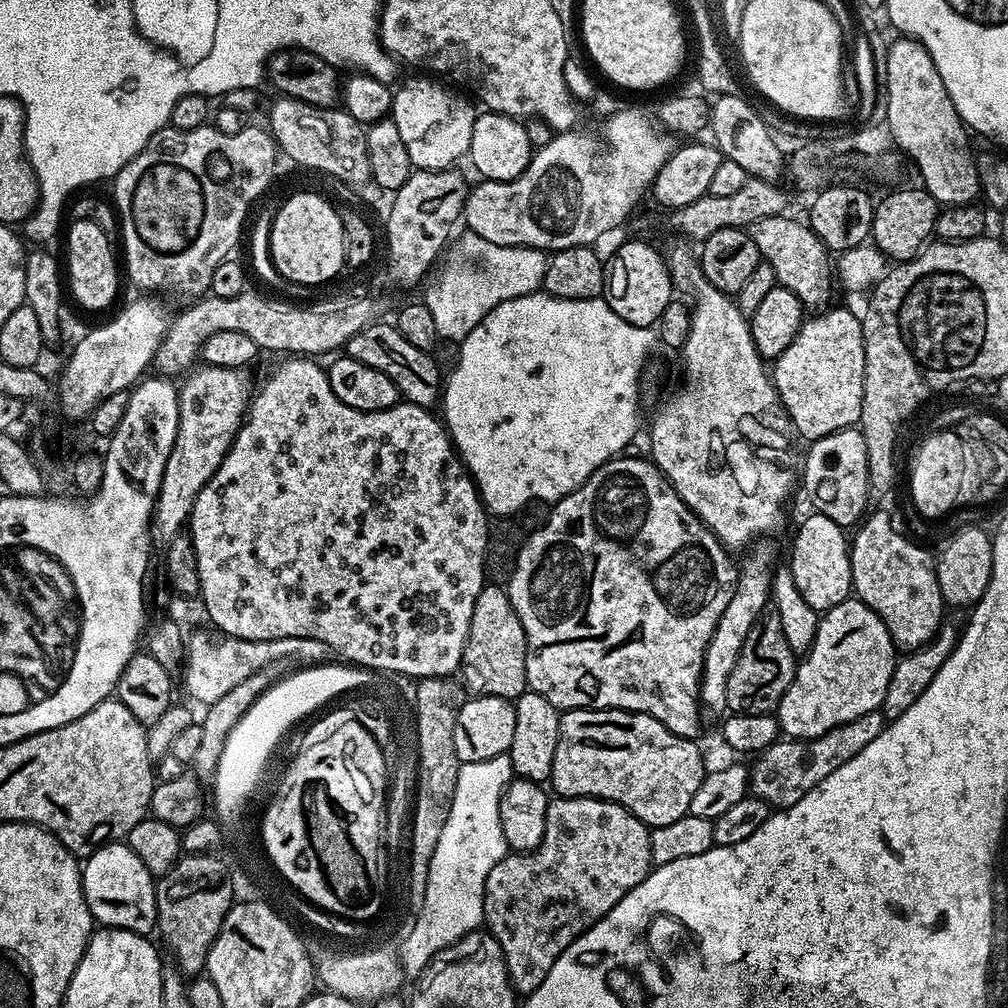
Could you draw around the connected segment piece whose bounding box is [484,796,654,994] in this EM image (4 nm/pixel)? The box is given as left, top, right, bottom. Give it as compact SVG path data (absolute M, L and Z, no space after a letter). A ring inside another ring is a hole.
M556 796L549 799L546 810L546 830L542 834L540 845L532 852L512 852L502 857L498 866L490 870L484 887L484 924L502 950L504 965L508 968L508 978L517 993L527 994L542 986L546 974L550 974L550 966L554 966L554 962L563 954L566 946L573 944L590 925L597 924L626 893L634 890L638 882L647 878L654 867L650 850L651 841L652 834L648 825L642 823L634 814L630 814L630 810L626 810L621 804L616 804L612 800L595 800L593 796Z

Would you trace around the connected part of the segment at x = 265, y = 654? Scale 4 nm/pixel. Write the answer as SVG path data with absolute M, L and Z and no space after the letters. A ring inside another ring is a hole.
M219 631L196 632L189 635L186 640L186 665L188 669L184 672L184 688L197 700L201 706L207 706L218 702L226 690L238 686L238 682L246 682L250 674L258 674L263 668L276 666L279 660L284 660L287 656L296 656L297 665L319 666L329 659L330 649L326 642L318 642L318 638L278 638L277 640L239 640L233 636L225 636Z

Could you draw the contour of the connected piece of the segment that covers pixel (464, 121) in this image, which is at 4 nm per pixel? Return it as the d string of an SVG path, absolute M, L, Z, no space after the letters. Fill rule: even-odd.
M425 77L412 78L400 88L397 87L393 93L390 118L406 143L407 153L415 169L447 171L455 165L454 162L469 153L470 138L473 137L478 112L470 104L471 99L459 89L439 79Z

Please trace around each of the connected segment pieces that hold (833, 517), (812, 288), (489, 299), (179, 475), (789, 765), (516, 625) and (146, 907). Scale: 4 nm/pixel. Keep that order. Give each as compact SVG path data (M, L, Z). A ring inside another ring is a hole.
M853 426L838 430L834 434L826 434L822 438L811 441L807 447L808 453L804 456L804 472L802 468L802 484L804 480L804 496L812 503L811 511L826 514L830 522L838 522L845 530L851 529L865 515L864 506L870 499L864 436L860 433L859 427Z
M781 214L749 224L746 231L760 251L763 263L774 270L779 287L790 289L812 310L829 303L827 300L832 296L832 284L834 288L834 264L828 249L812 233L807 223L800 221L799 224L798 221L791 220L788 214Z
M471 230L465 233L456 245L453 243L447 249L440 277L422 296L422 303L434 318L437 337L444 339L445 336L453 342L468 336L470 330L474 330L474 326L478 326L478 322L482 322L482 318L494 310L494 306L510 298L522 298L531 292L541 291L550 259L549 253L541 252L538 248L511 248L486 242L486 238L477 236Z
M209 364L197 367L191 373L193 376L184 385L179 385L178 434L174 438L170 458L164 461L160 493L152 511L150 531L159 543L161 540L161 545L168 545L185 529L198 494L206 482L210 482L218 466L222 466L228 447L234 442L252 402L254 384L252 388L250 373L248 368L223 368Z
M877 710L862 714L862 718L854 718L849 724L838 726L813 740L776 740L753 759L756 760L753 764L750 764L751 791L773 809L783 810L794 806L794 802L798 802L798 798L805 796L815 784L822 782L822 778L834 774L834 770L850 762L850 758L854 758L858 750L870 746L870 742L878 738L885 723L883 711Z
M487 583L474 602L474 614L470 618L468 641L464 647L462 684L472 696L497 696L515 701L529 687L526 674L526 634L512 600L501 586Z
M127 843L101 844L82 864L84 897L92 911L92 919L106 928L121 928L148 936L157 927L156 885L152 873L142 866L142 858Z

